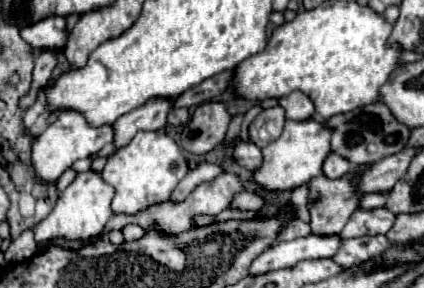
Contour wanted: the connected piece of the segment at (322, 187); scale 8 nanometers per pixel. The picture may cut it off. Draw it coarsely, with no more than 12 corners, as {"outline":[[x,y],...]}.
{"outline":[[370,166],[342,178],[308,182],[314,234],[340,234],[358,202]]}

